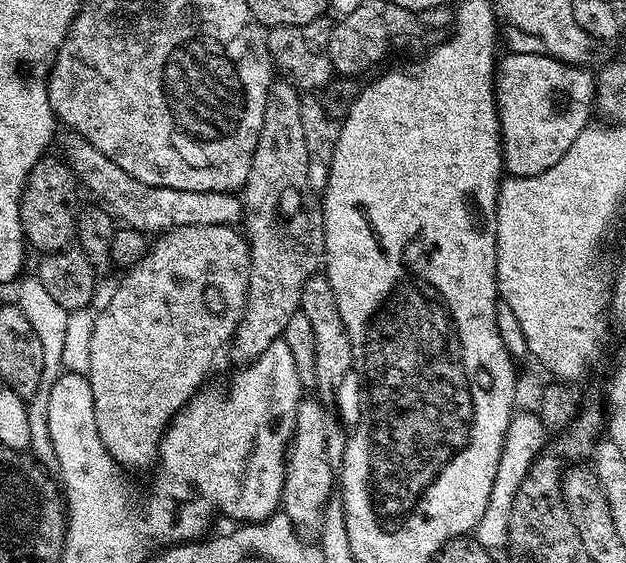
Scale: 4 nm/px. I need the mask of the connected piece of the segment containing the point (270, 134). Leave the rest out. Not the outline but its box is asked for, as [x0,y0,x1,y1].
[231,79,325,362]

